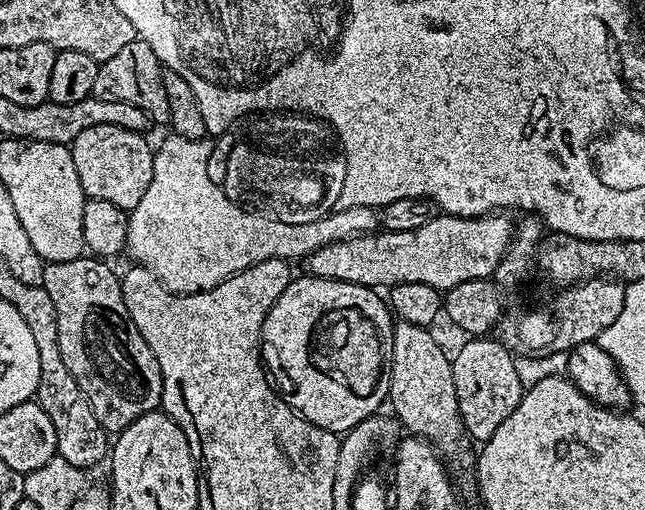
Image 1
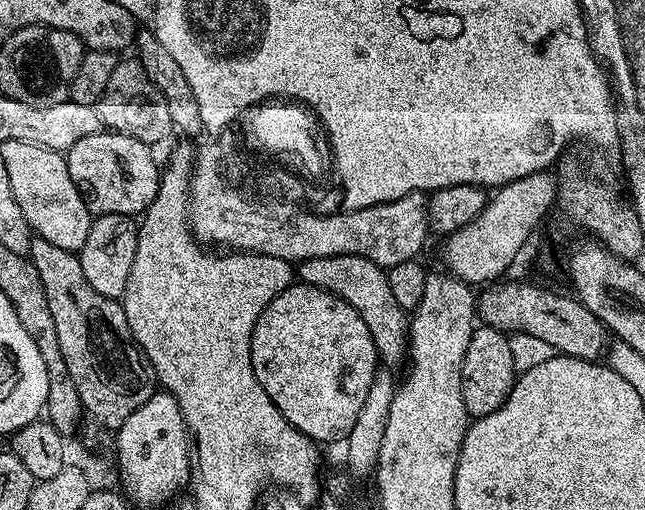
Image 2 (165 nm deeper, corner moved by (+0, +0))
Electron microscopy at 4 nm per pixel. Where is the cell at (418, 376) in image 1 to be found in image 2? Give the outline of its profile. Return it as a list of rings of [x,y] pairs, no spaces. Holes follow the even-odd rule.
[[[342,254],[330,258],[310,258],[299,261],[298,264],[299,283],[309,284],[315,288],[325,288],[338,298],[342,298],[366,322],[370,330],[370,338],[374,338],[377,357],[385,365],[403,365],[408,350],[408,321],[409,313],[405,312],[394,294],[390,294],[390,282],[385,269],[380,268],[370,258],[362,258],[354,254]]]

